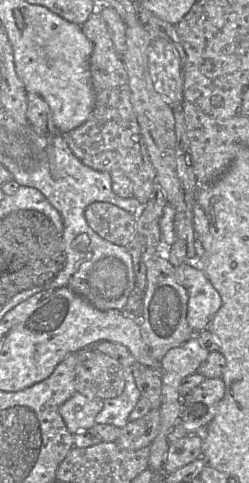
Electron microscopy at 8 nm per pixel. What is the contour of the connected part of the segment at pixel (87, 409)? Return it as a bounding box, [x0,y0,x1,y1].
[59,392,103,435]

